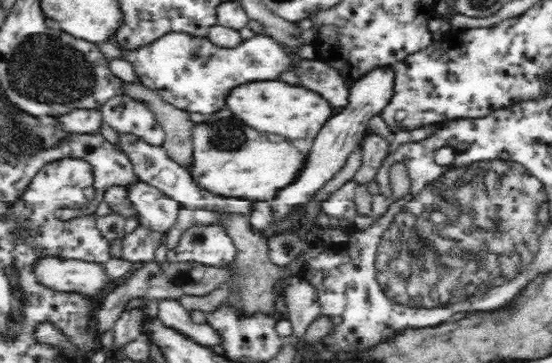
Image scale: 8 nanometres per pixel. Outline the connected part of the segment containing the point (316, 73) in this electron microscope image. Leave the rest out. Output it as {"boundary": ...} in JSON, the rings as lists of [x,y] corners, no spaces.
{"boundary":[[[300,59],[295,74],[301,81],[301,86],[320,94],[334,109],[343,108],[347,103],[347,78],[337,67],[319,59]]]}

